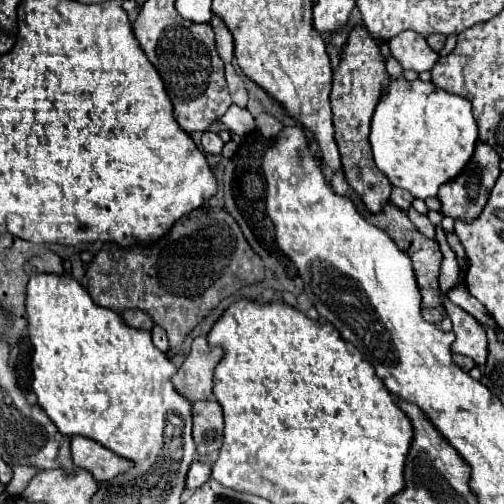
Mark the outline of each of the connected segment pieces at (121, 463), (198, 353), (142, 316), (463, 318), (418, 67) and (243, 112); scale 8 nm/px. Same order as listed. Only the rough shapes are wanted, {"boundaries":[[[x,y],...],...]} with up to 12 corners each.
{"boundaries":[[[84,436],[72,438],[76,468],[110,482],[130,470],[126,458]],[[194,338],[172,378],[192,404],[210,398],[220,348]],[[126,310],[122,318],[133,328],[152,330],[154,320],[144,310]],[[444,298],[456,340],[452,352],[486,364],[484,328]],[[418,32],[388,44],[404,70],[426,72],[440,60]],[[236,104],[220,118],[230,131],[246,136],[255,129],[249,110]]]}

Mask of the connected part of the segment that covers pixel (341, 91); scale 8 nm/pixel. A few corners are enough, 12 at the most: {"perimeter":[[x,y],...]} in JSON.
{"perimeter":[[354,28],[334,72],[336,142],[370,212],[390,202],[370,120],[388,84],[376,40]]}

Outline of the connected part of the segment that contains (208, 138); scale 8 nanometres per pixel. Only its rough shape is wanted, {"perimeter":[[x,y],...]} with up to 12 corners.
{"perimeter":[[204,132],[204,152],[220,154],[224,142],[214,132]]}

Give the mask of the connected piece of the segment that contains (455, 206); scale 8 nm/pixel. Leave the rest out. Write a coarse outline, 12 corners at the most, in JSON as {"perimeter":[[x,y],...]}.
{"perimeter":[[478,140],[470,166],[440,186],[442,214],[474,220],[500,174]]}

